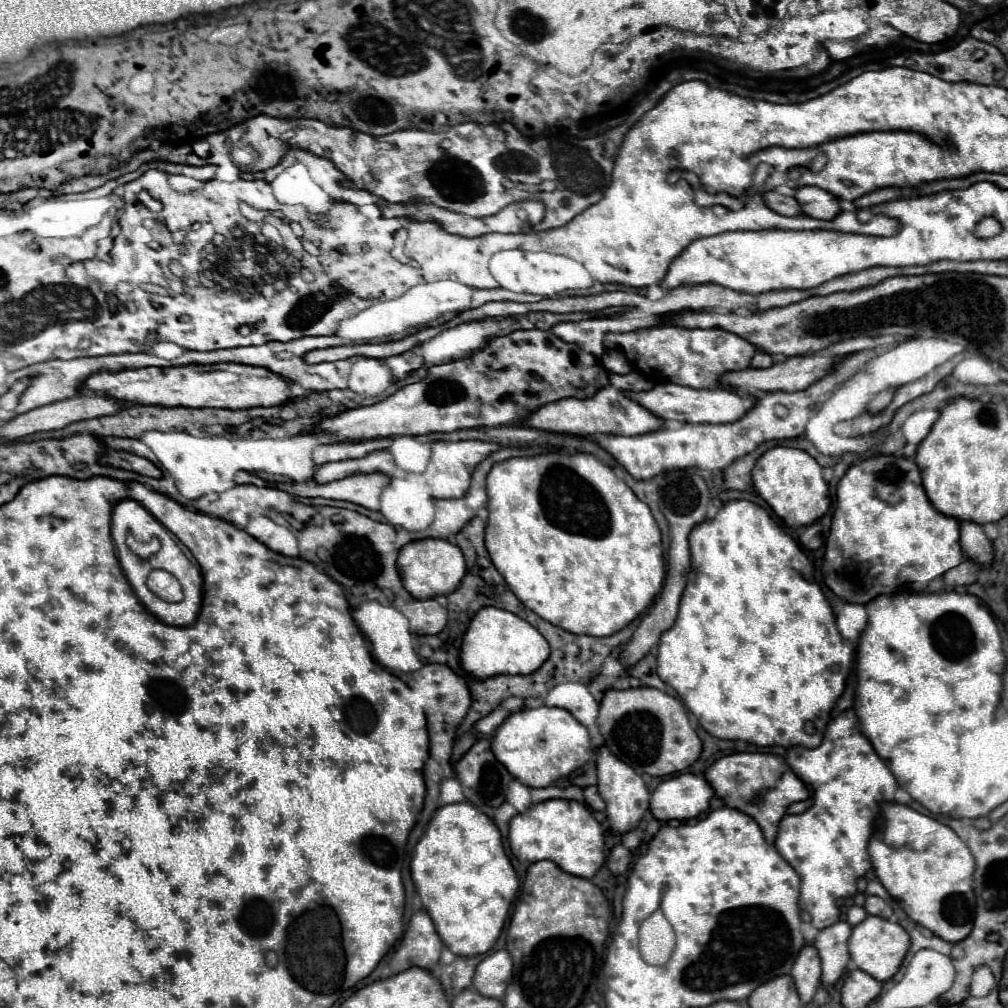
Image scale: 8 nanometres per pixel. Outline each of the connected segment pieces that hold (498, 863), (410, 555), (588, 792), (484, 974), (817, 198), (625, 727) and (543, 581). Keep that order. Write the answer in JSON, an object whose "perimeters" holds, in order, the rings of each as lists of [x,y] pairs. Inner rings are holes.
{"perimeters":[[[[451,803],[435,811],[427,831],[415,845],[411,877],[425,911],[431,915],[435,929],[439,931],[439,937],[457,957],[483,955],[495,945],[519,889],[519,879],[509,857],[505,855],[497,825],[469,803]]],[[[421,539],[421,541],[407,543],[399,551],[397,567],[399,567],[403,587],[415,599],[433,599],[439,595],[449,595],[459,587],[465,575],[465,559],[461,549],[445,539]]],[[[585,787],[585,801],[587,801],[587,805],[593,809],[593,811],[603,811],[605,809],[605,803],[603,803],[603,799],[599,797],[599,793],[597,793],[597,787]]],[[[501,949],[491,955],[487,955],[475,971],[473,977],[473,987],[483,995],[483,997],[493,997],[493,999],[503,999],[505,989],[511,981],[513,975],[513,961],[511,955]]],[[[799,187],[795,193],[801,209],[805,215],[815,219],[835,219],[841,213],[841,205],[837,197],[821,187]]],[[[637,687],[607,691],[601,701],[597,727],[609,751],[637,773],[667,777],[685,771],[701,755],[701,739],[693,731],[683,703],[659,689]]],[[[553,451],[547,455],[537,457],[513,457],[503,463],[495,463],[493,469],[487,475],[487,495],[489,495],[489,519],[485,529],[485,545],[489,551],[489,557],[497,571],[507,581],[509,589],[521,599],[525,607],[529,607],[533,613],[537,613],[541,619],[573,633],[573,635],[591,635],[591,637],[609,637],[627,627],[633,619],[637,619],[655,599],[655,595],[661,591],[665,581],[665,561],[663,561],[663,549],[661,549],[661,533],[659,527],[649,511],[649,507],[635,497],[635,493],[625,485],[625,481],[617,479],[615,473],[603,465],[597,457],[589,453],[575,453],[569,455],[565,451]]]]}

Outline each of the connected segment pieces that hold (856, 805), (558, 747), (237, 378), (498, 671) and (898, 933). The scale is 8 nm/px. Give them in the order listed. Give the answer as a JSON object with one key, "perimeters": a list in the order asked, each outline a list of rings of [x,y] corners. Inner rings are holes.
{"perimeters":[[[[853,709],[843,711],[827,725],[823,743],[817,749],[791,747],[785,761],[805,785],[813,787],[813,805],[801,815],[781,819],[775,847],[801,877],[801,909],[811,915],[813,927],[825,929],[839,921],[837,899],[853,897],[857,879],[873,867],[867,853],[873,823],[879,817],[881,803],[893,801],[899,785],[859,731]]],[[[547,705],[511,713],[493,733],[491,751],[499,763],[507,767],[511,777],[527,787],[549,787],[593,759],[593,745],[587,727],[573,719],[569,711]]],[[[239,363],[217,365],[183,365],[183,367],[145,367],[125,369],[117,373],[95,373],[85,385],[85,391],[105,393],[125,403],[163,405],[163,407],[219,407],[219,409],[251,409],[275,407],[293,399],[291,381],[267,371],[265,367],[247,367]]],[[[483,607],[471,619],[461,647],[461,669],[475,679],[491,679],[491,675],[531,675],[549,657],[549,643],[525,619],[497,607]]],[[[867,915],[863,923],[853,927],[853,933],[849,937],[849,953],[853,959],[853,965],[865,973],[869,973],[877,981],[889,981],[901,967],[905,955],[909,949],[909,935],[899,923],[891,923],[881,917]]]]}

